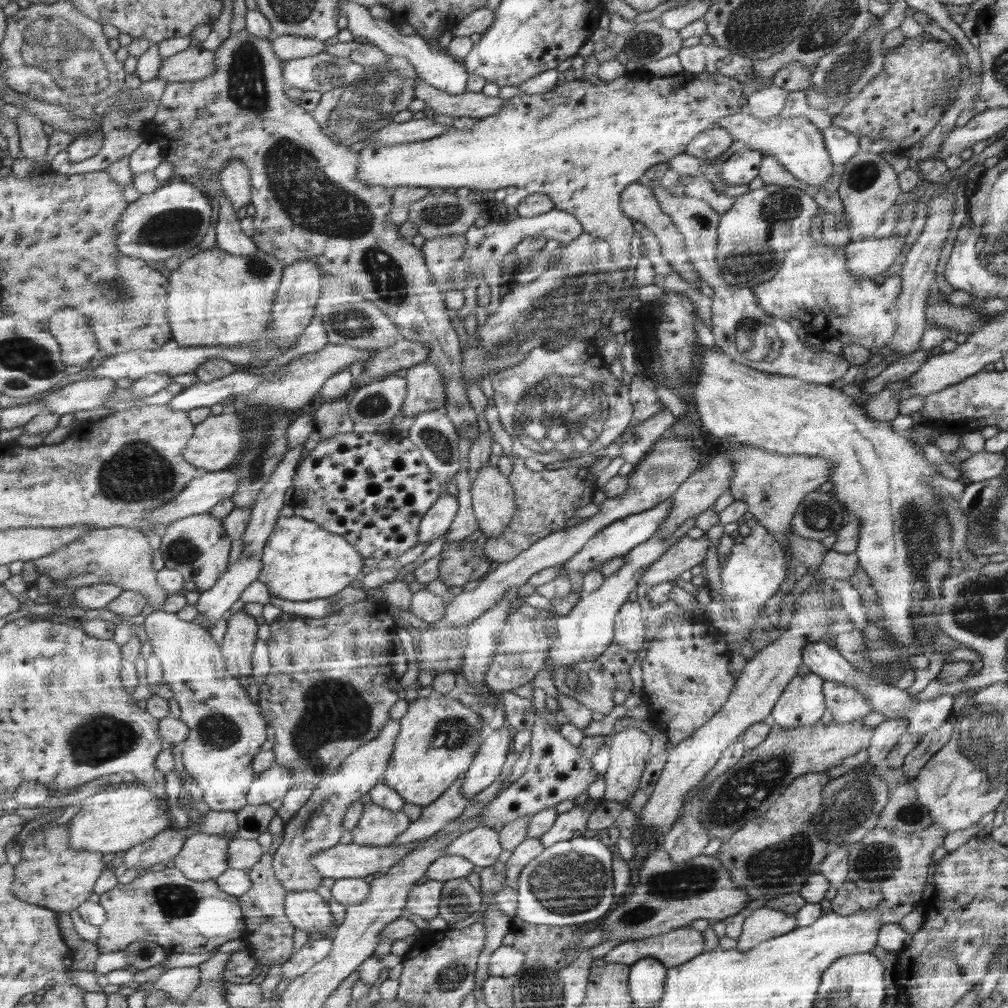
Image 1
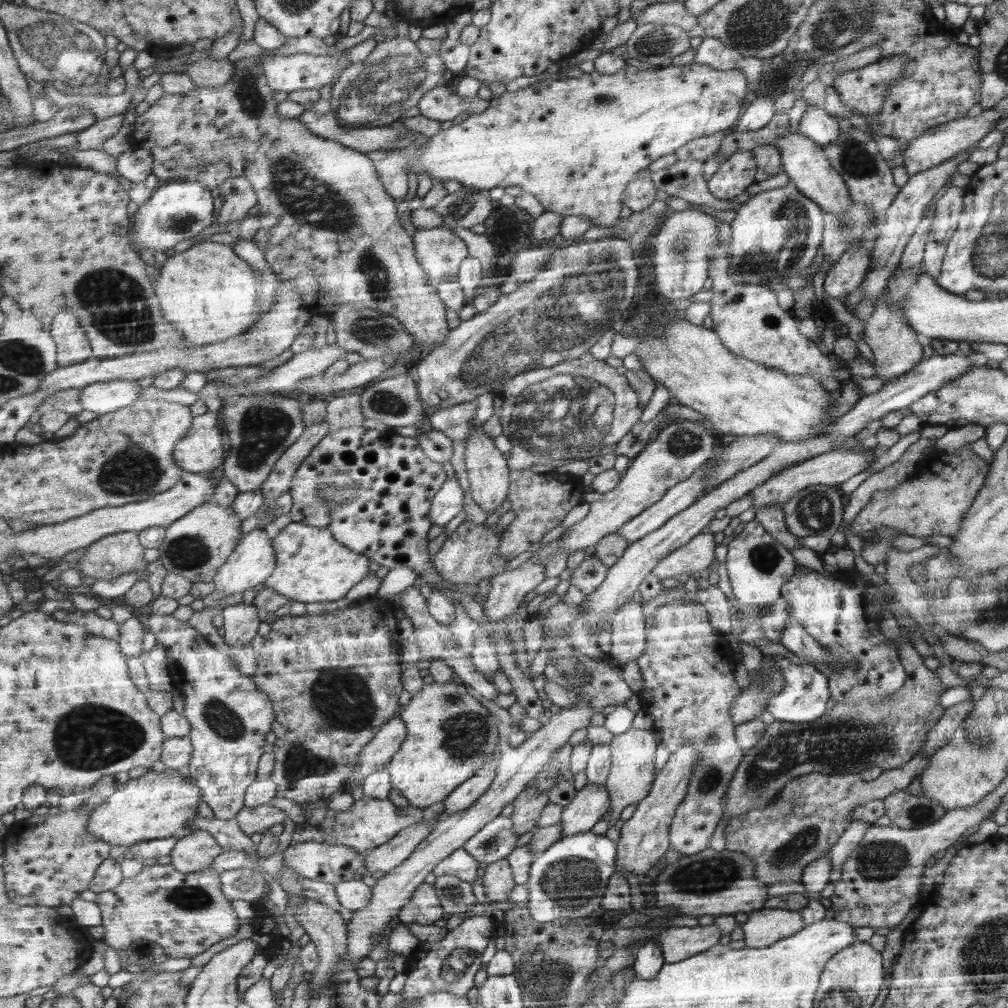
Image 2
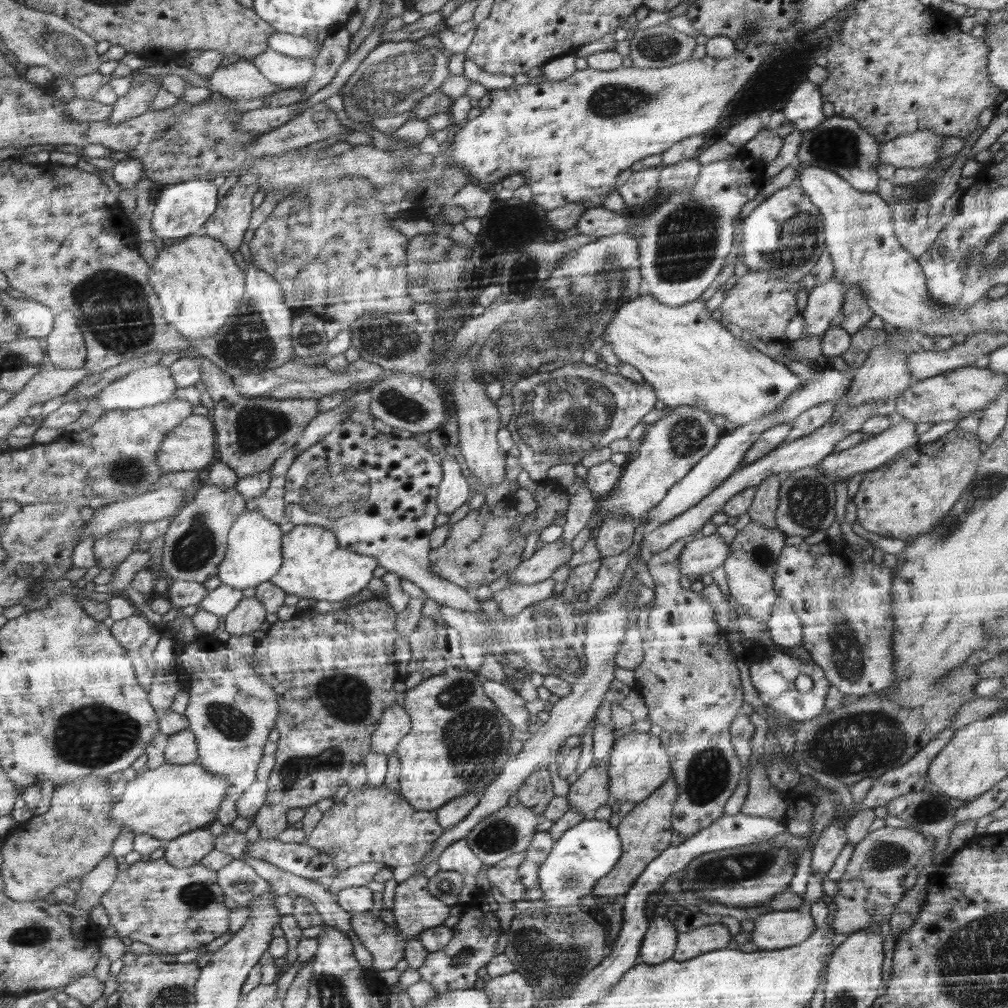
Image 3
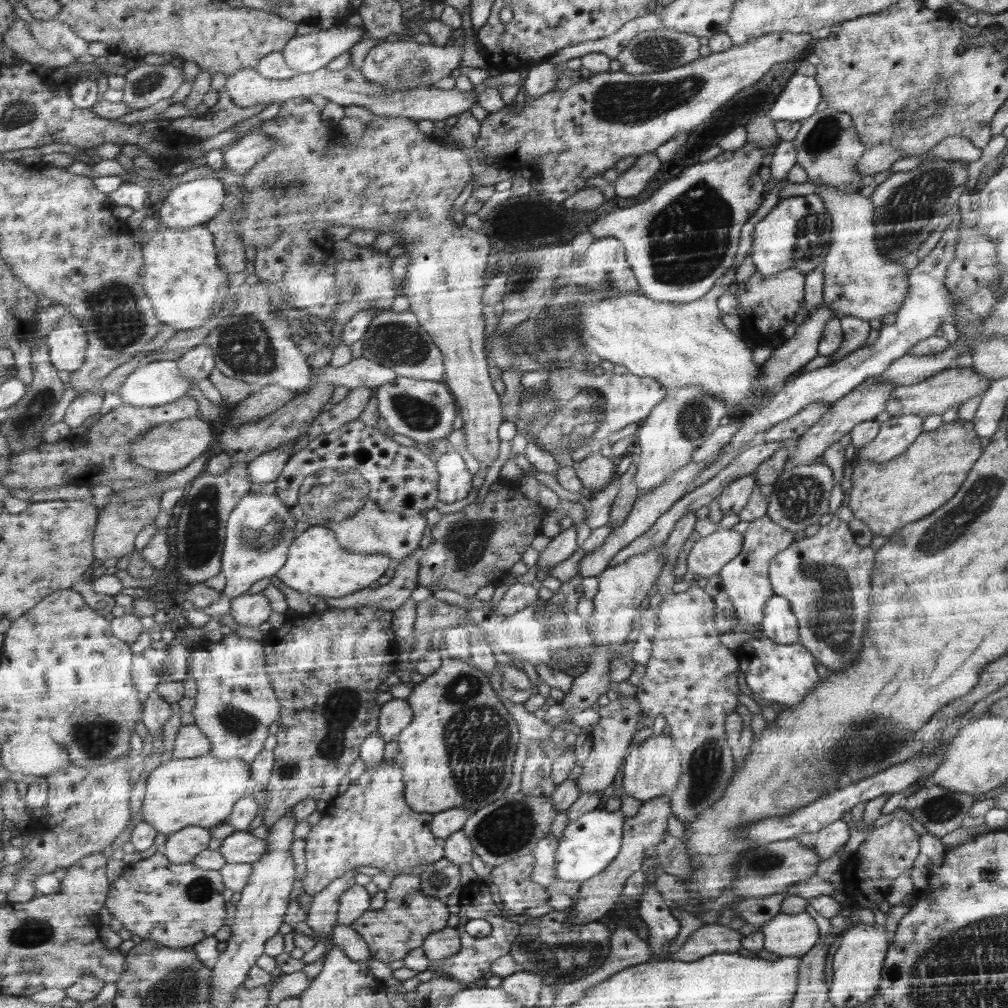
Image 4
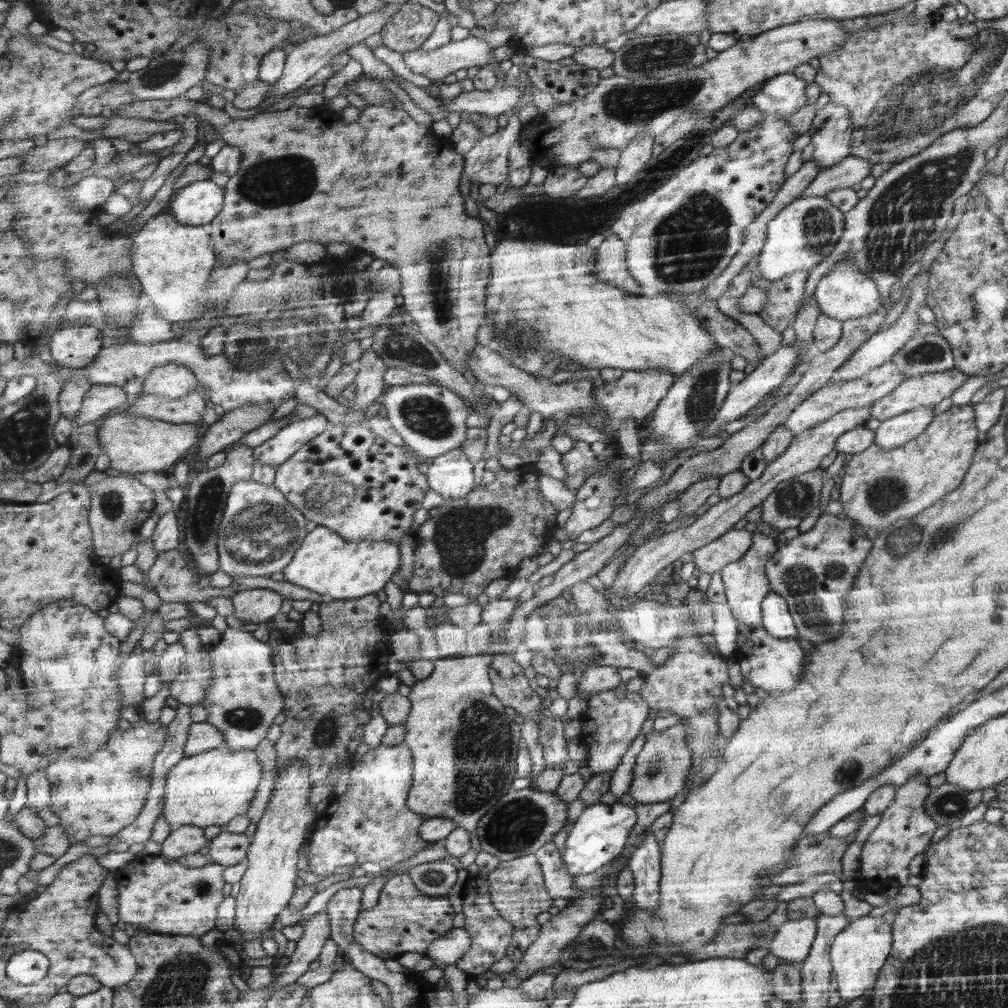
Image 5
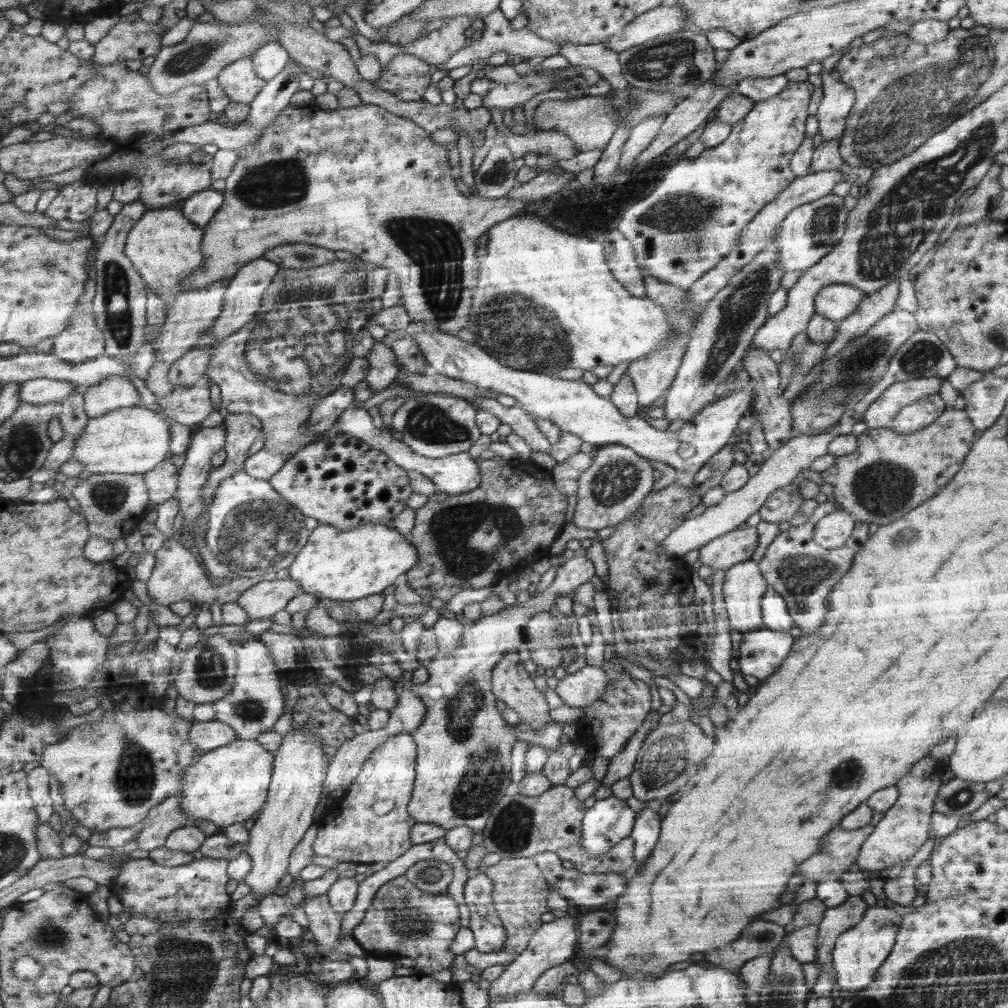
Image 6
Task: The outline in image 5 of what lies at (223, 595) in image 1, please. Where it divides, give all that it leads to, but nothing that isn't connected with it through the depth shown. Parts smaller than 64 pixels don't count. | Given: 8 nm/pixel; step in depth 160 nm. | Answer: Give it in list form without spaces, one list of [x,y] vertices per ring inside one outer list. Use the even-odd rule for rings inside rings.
[[[252,478],[237,480],[230,489],[219,524],[218,572],[235,578],[236,575],[268,576],[286,569],[309,534],[307,521],[303,512],[273,484],[259,483]]]

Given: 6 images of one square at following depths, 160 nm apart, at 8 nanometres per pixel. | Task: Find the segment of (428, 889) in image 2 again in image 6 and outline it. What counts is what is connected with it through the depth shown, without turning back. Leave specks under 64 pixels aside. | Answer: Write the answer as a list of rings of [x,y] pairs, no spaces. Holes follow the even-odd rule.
[[[398,876],[378,889],[362,922],[352,931],[353,938],[369,956],[379,959],[407,956],[418,960],[417,975],[448,970],[455,959],[449,948],[461,930],[456,901],[446,892],[426,893],[406,876]]]

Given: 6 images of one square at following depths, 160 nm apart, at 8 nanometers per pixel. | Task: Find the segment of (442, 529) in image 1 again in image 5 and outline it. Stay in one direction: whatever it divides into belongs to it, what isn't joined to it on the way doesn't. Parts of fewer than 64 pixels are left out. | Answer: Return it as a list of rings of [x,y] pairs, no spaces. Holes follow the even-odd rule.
[[[460,449],[428,461],[430,490],[440,493],[444,500],[459,499],[474,488],[472,462],[466,460]]]

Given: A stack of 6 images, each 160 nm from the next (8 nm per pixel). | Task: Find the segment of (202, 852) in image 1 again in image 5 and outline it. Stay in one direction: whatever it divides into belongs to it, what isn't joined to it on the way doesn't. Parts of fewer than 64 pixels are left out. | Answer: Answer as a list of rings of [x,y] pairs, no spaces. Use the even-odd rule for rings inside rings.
[[[186,825],[173,830],[166,841],[162,843],[160,854],[171,859],[184,858],[187,854],[198,853],[206,847],[209,840],[206,839],[205,830],[198,826]]]

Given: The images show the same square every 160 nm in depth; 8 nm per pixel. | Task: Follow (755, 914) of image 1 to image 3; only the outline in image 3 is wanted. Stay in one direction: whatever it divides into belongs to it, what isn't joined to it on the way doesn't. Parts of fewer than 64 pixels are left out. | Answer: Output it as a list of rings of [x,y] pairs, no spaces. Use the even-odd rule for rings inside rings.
[[[811,875],[807,886],[806,892],[803,895],[803,904],[796,910],[778,910],[767,912],[762,916],[759,916],[755,920],[755,927],[752,929],[752,943],[754,943],[759,950],[781,950],[788,949],[800,945],[810,938],[810,935],[814,934],[816,930],[816,922],[812,915],[811,904],[822,898],[825,894],[822,892],[822,881],[825,876]]]

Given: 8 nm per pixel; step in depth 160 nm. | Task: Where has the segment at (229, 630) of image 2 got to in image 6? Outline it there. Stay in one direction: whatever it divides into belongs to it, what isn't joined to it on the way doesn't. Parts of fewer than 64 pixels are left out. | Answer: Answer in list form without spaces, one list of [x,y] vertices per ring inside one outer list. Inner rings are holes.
[[[290,577],[270,581],[259,580],[252,588],[245,590],[235,601],[248,613],[251,620],[270,618],[296,596],[298,581]]]

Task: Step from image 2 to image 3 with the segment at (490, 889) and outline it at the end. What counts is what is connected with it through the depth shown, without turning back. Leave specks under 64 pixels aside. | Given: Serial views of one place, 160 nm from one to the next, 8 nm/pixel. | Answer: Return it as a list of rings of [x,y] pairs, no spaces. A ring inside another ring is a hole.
[[[525,852],[516,853],[505,861],[487,868],[490,884],[496,886],[500,894],[513,903],[525,900],[526,896],[527,887],[518,878],[518,866],[522,864],[524,857],[526,857]]]

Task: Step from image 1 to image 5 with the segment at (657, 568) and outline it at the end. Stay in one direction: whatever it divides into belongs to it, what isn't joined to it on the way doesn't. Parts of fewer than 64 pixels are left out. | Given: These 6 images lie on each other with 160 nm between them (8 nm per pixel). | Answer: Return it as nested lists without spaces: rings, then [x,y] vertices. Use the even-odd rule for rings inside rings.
[[[730,529],[706,546],[691,552],[689,559],[708,574],[720,573],[726,565],[741,560],[754,541],[754,532]]]

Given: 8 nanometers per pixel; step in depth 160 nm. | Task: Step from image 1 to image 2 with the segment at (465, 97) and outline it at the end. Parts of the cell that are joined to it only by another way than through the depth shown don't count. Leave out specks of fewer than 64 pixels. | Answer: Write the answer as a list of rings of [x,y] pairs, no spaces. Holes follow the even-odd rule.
[[[444,83],[426,91],[419,100],[420,114],[425,118],[452,121],[462,112],[473,114],[483,113],[489,107],[490,101],[483,100],[476,95],[470,100],[464,100]]]

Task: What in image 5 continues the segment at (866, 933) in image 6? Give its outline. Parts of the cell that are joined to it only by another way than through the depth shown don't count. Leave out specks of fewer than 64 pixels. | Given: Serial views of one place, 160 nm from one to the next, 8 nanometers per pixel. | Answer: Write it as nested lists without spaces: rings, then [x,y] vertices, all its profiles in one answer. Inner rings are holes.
[[[864,915],[855,919],[843,933],[837,935],[834,942],[832,957],[834,965],[834,974],[837,974],[838,992],[845,1001],[858,999],[871,989],[877,982],[878,973],[884,966],[889,952],[892,949],[893,923],[886,922],[884,917]]]

